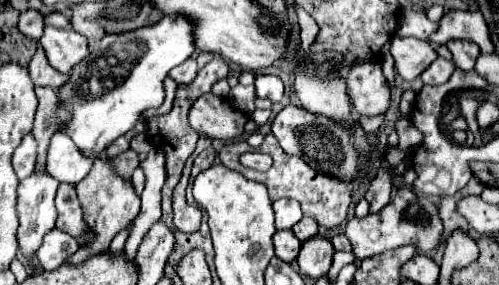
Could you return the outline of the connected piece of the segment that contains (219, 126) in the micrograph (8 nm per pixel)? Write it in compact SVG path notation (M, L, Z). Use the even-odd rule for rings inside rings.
M203 94L199 98L189 114L191 126L201 134L217 140L235 140L245 132L249 116L245 116L241 110L233 108L227 98L215 96L215 94Z

